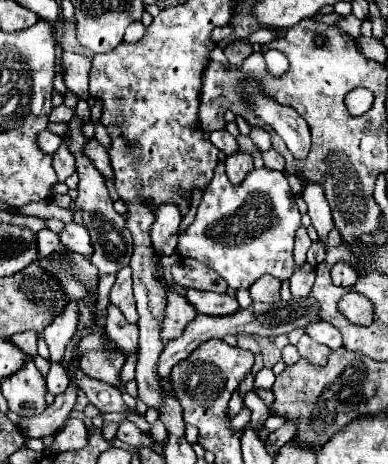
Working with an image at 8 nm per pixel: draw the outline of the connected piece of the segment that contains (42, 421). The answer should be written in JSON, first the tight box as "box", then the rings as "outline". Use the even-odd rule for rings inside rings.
{"box":[19,375,79,439],"outline":[[[69,375],[69,379],[71,379],[71,383],[65,389],[65,393],[57,395],[55,403],[49,405],[41,415],[21,417],[19,427],[25,437],[39,437],[41,439],[45,435],[57,433],[57,429],[65,425],[65,421],[69,419],[69,413],[73,411],[75,401],[77,401],[77,393],[79,393],[79,387],[77,387],[73,375]]]}

